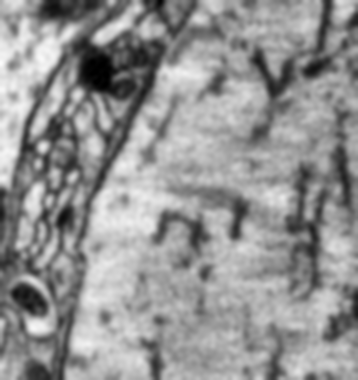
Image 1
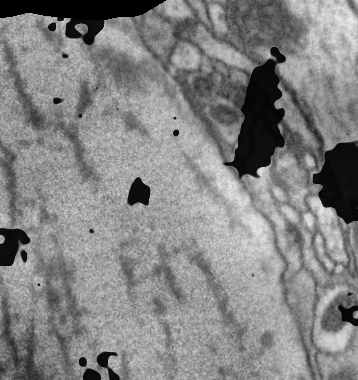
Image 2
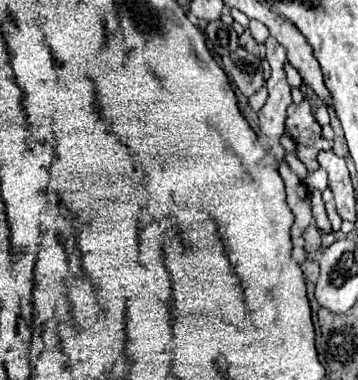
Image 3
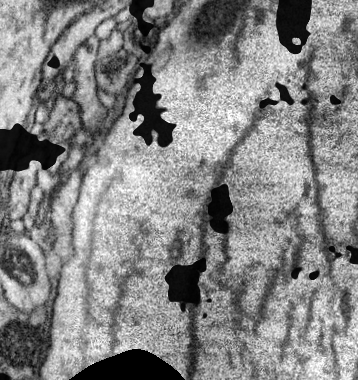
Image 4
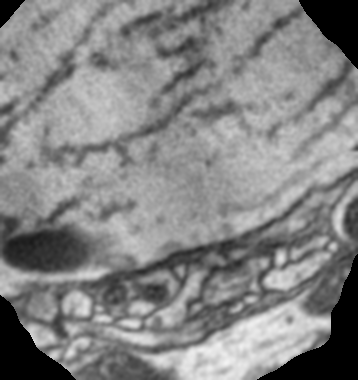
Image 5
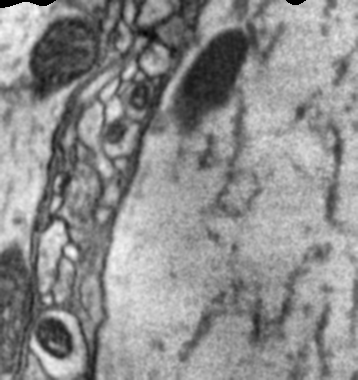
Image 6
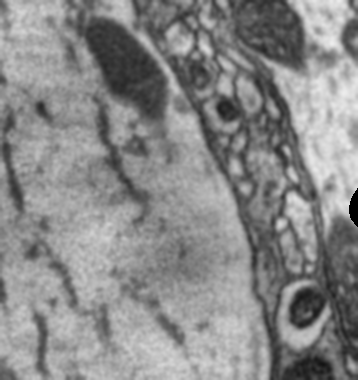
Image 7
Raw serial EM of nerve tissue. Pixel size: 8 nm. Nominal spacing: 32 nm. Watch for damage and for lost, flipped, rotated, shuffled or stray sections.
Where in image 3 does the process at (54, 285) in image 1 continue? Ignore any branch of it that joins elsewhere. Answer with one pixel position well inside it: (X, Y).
(311, 239)

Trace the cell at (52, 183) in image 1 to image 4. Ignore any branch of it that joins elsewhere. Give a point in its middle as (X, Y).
(64, 123)

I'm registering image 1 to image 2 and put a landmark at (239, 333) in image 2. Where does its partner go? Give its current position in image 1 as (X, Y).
(130, 308)

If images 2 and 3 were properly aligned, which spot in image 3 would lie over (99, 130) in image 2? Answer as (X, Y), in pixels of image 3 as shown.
(115, 73)

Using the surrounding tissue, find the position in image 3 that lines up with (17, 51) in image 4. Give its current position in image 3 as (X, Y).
(346, 52)

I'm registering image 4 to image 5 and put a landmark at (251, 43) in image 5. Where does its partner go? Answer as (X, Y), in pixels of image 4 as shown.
(198, 333)

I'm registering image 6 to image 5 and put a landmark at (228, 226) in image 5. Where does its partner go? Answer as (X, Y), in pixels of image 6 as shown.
(127, 228)

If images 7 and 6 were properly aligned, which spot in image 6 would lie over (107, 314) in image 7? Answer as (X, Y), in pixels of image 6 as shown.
(252, 325)

